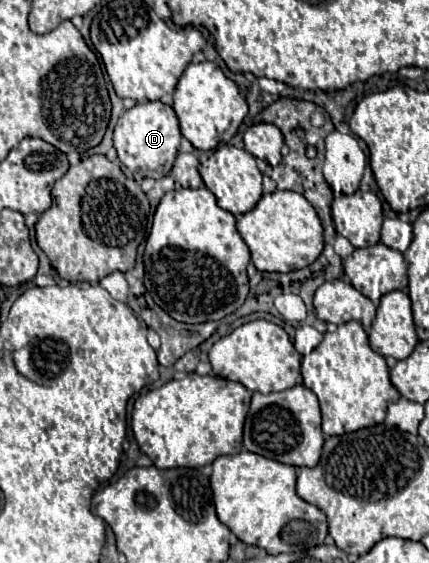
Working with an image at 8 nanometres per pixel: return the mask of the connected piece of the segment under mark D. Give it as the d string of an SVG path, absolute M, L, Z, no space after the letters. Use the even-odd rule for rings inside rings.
M148 101L148 103L136 103L132 109L128 109L116 123L114 129L114 147L118 151L118 159L124 167L124 171L134 177L138 183L144 177L162 179L168 175L168 171L174 165L178 147L180 147L180 127L176 113L170 105L164 105L160 101Z

